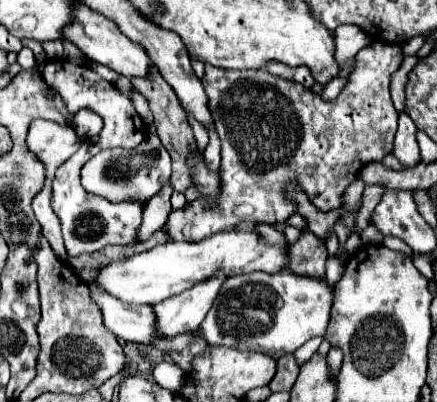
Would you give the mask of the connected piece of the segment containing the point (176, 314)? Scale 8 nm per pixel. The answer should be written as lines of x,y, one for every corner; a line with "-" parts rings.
211,278
211,282
197,282
197,286
153,306
159,332
163,336
177,336
181,332
197,330
225,280
227,278

